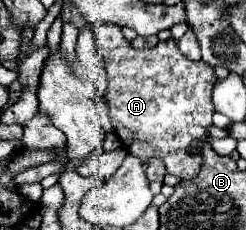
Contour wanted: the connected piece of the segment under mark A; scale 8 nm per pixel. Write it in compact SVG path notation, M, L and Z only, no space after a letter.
M101 22L95 26L95 40L99 46L99 54L107 62L109 88L105 100L109 104L111 126L121 138L123 148L127 148L129 154L141 158L143 164L147 164L151 158L161 158L167 166L167 172L177 176L179 180L195 178L201 166L201 154L197 156L189 154L189 144L201 138L207 140L207 126L211 126L211 116L215 112L211 104L211 90L213 90L213 82L217 80L213 68L203 60L193 62L185 58L177 50L175 40L161 42L153 50L135 50L131 42L125 40L121 28L109 22Z

